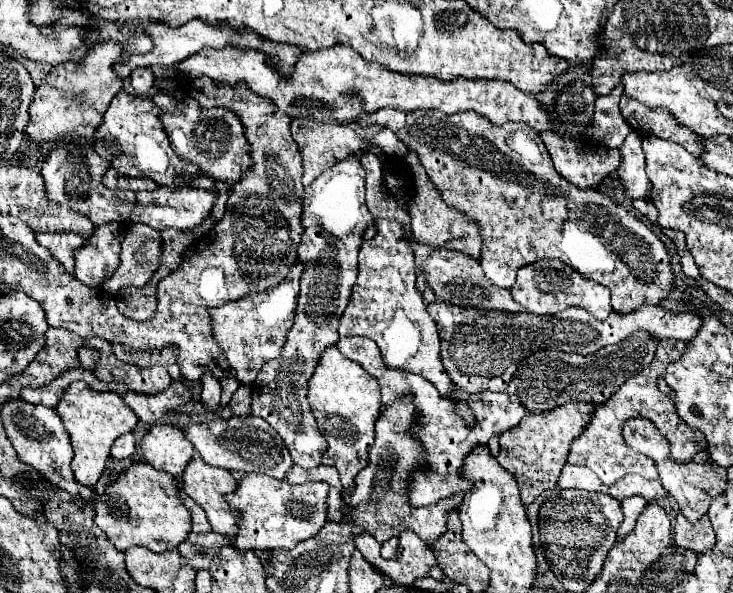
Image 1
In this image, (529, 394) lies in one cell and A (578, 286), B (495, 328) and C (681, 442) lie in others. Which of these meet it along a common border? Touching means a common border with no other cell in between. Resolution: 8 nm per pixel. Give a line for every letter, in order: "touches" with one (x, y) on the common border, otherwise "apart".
A: apart
B: touches (578, 352)
C: touches (632, 376)

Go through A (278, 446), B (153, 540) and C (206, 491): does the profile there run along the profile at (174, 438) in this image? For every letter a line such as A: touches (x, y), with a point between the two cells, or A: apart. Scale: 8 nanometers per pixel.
A: touches (187, 441)
B: touches (163, 470)
C: touches (185, 465)

